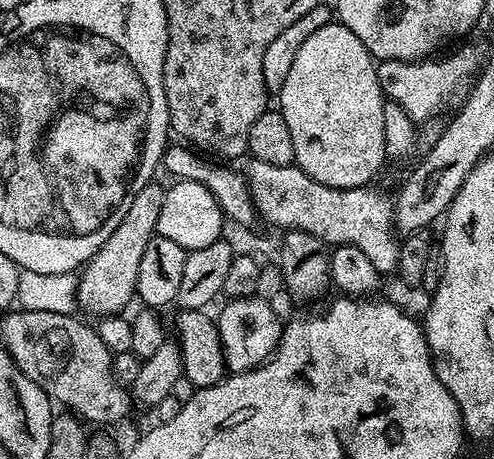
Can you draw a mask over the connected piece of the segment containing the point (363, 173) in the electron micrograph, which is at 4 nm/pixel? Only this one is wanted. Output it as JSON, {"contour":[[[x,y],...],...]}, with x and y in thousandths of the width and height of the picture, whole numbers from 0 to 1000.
{"contour":[[[666,50],[617,94],[593,129],[593,148],[577,170],[577,190],[561,205],[563,244],[573,248],[577,270],[585,275],[585,294],[593,294],[595,357],[615,368],[642,399],[658,399],[676,412],[713,412],[743,407],[767,377],[775,351],[785,349],[779,329],[779,242],[775,240],[775,192],[763,172],[763,133],[749,111],[700,63],[692,50]]]}

